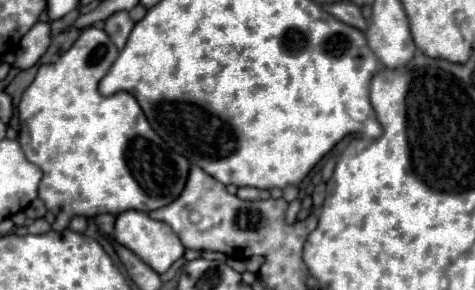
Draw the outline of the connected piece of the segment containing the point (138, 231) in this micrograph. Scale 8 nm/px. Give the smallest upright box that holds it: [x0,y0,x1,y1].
[115,210,185,274]

